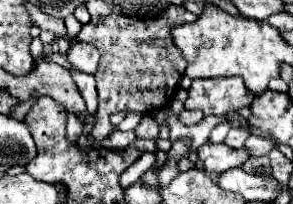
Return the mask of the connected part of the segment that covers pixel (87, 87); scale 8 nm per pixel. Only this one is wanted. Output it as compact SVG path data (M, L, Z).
M71 68L69 71L85 100L87 111L96 114L98 110L98 95L95 77L93 75L81 73L74 68Z

